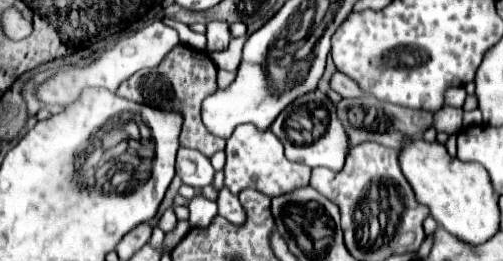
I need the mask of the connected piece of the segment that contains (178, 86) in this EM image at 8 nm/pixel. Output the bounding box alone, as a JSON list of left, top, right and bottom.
[117,45,225,157]

